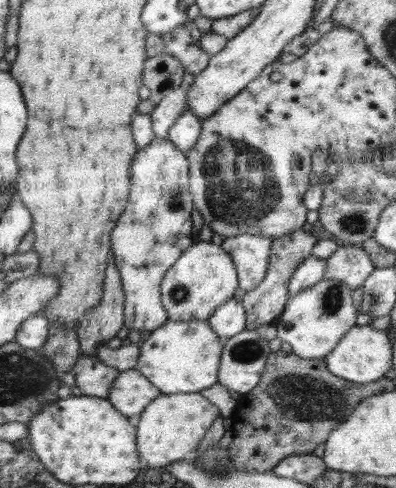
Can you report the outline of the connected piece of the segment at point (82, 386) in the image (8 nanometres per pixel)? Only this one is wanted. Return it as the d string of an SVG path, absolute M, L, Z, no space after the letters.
M81 356L75 365L63 373L64 384L73 395L108 398L118 376L117 367L109 366L97 356Z

